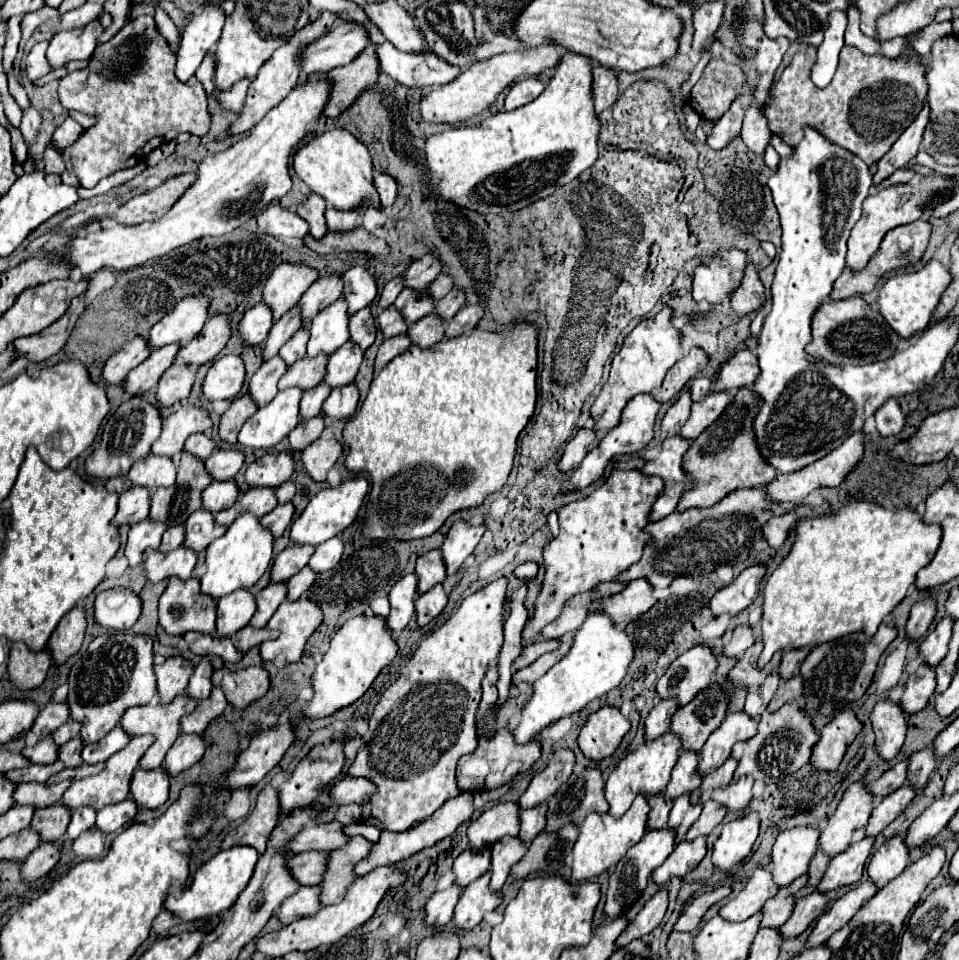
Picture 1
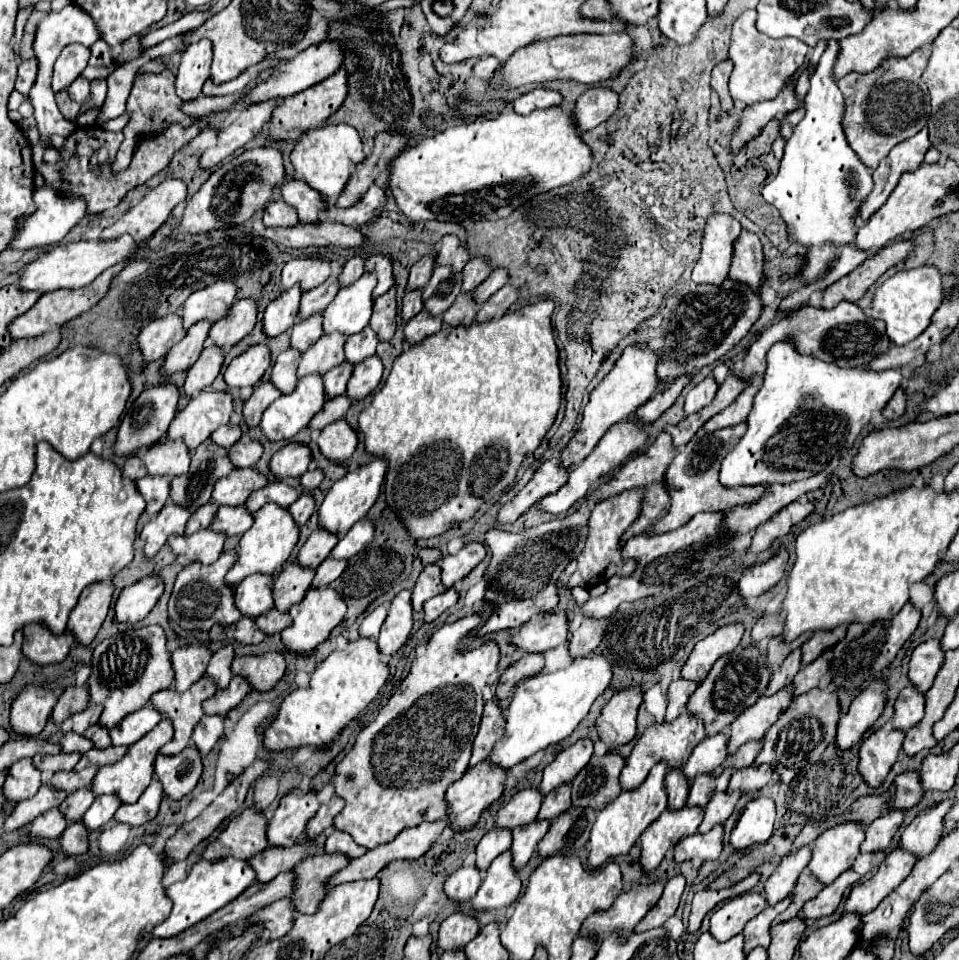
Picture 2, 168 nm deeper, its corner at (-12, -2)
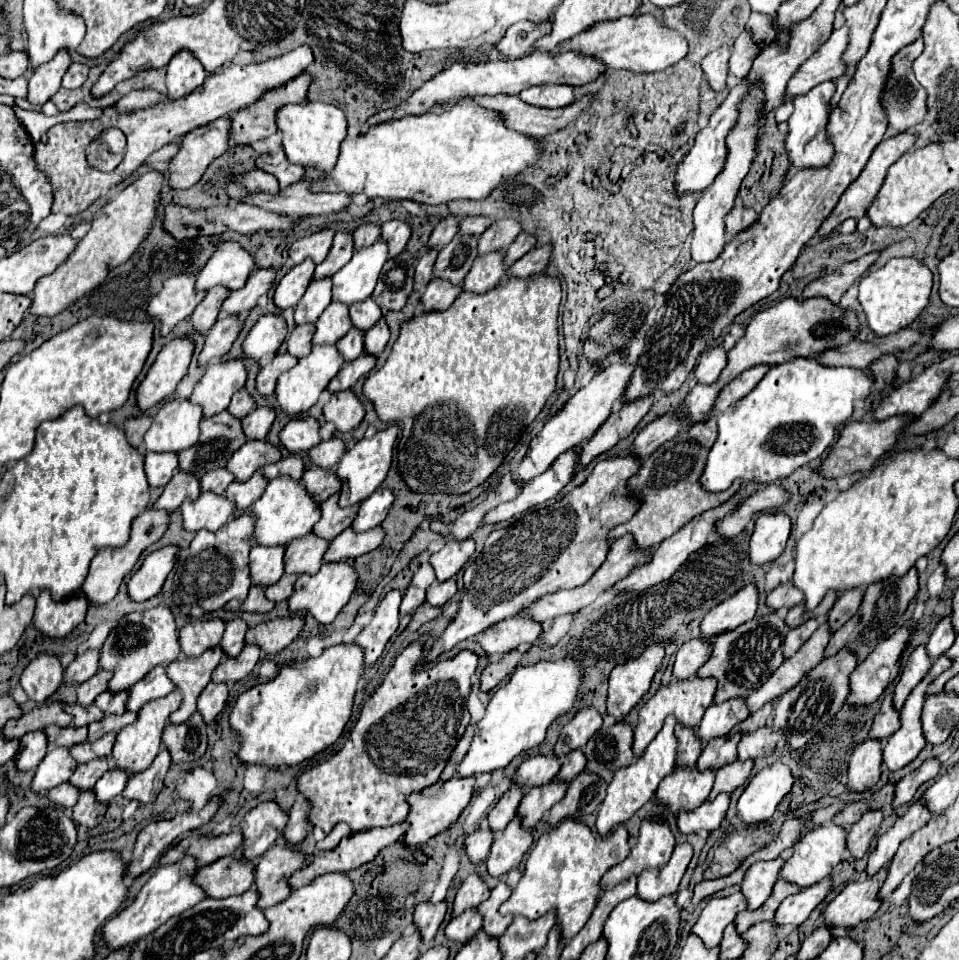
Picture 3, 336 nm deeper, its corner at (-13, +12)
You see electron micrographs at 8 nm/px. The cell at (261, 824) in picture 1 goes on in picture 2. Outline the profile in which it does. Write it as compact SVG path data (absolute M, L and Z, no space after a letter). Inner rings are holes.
M247 808L229 820L221 834L207 844L201 856L205 860L219 860L225 856L247 860L267 848L265 826L267 818L255 808Z

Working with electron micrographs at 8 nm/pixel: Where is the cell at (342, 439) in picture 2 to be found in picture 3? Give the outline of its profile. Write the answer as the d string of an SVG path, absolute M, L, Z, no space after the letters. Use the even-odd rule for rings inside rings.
M352 390L338 392L324 406L326 422L332 422L338 432L352 432L364 418L364 408Z

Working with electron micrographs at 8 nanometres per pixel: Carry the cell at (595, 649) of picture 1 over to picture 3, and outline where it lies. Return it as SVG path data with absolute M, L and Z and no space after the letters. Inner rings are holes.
M566 656L556 662L518 666L510 680L496 690L490 704L486 706L486 714L478 722L476 736L468 748L466 758L458 766L458 774L466 778L504 768L520 752L540 746L550 724L574 708L582 682L584 668L574 656Z

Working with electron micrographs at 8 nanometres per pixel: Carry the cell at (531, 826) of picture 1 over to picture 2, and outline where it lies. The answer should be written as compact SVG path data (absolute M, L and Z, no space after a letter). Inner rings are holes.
M561 784L557 786L553 792L549 792L543 798L543 806L539 810L539 818L541 820L553 820L557 818L561 812L565 812L571 806L571 786L569 784Z

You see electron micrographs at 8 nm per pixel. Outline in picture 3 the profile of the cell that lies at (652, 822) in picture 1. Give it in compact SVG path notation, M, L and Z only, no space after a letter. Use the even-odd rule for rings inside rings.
M676 726L676 740L678 740L678 748L676 748L676 766L686 766L686 768L694 768L696 760L702 752L702 742L696 738L694 730L688 730L684 726Z

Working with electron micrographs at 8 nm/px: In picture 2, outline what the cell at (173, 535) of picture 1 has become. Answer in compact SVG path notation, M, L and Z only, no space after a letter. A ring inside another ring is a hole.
M207 502L205 506L197 508L197 510L191 514L191 518L189 518L189 524L187 524L185 534L193 534L195 530L209 528L211 522L213 522L213 518L215 518L215 514L217 514L217 508L219 508L219 506L217 506L215 502Z

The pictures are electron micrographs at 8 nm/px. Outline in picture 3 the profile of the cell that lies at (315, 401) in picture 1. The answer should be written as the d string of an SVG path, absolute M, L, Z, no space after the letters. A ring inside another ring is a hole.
M352 328L352 330L348 332L348 336L344 336L344 338L336 344L336 348L338 348L338 352L342 354L342 358L344 358L346 362L352 362L352 360L356 360L356 356L362 354L362 340L364 340L364 332Z

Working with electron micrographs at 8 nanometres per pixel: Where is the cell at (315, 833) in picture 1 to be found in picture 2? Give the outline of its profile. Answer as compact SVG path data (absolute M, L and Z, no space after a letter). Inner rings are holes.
M295 844L291 848L265 848L261 854L255 854L247 864L255 870L255 882L269 882L281 872L289 872L297 862L307 858L309 844Z

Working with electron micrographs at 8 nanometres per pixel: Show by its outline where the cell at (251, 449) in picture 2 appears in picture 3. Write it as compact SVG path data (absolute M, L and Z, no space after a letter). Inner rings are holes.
M254 408L244 420L242 420L242 430L246 440L264 440L272 422L274 422L276 412L272 408Z

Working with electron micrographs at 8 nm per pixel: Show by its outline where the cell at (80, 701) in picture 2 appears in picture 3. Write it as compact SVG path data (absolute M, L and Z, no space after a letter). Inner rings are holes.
M88 650L82 656L76 656L74 662L64 670L64 686L80 686L84 680L90 680L98 672L98 654L98 650Z

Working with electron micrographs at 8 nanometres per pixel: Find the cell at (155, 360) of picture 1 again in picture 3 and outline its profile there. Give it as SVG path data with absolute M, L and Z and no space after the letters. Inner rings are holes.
M212 288L206 294L206 298L198 304L198 308L190 316L190 324L192 324L192 330L194 332L206 334L214 326L216 316L218 316L218 310L220 310L222 302L226 300L226 296L228 296L228 290L226 288Z

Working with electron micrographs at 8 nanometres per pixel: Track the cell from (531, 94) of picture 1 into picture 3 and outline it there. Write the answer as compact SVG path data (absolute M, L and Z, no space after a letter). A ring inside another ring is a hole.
M546 84L546 86L536 86L536 88L526 88L520 92L520 98L532 106L542 106L542 108L560 108L568 106L574 100L572 86L566 84Z

